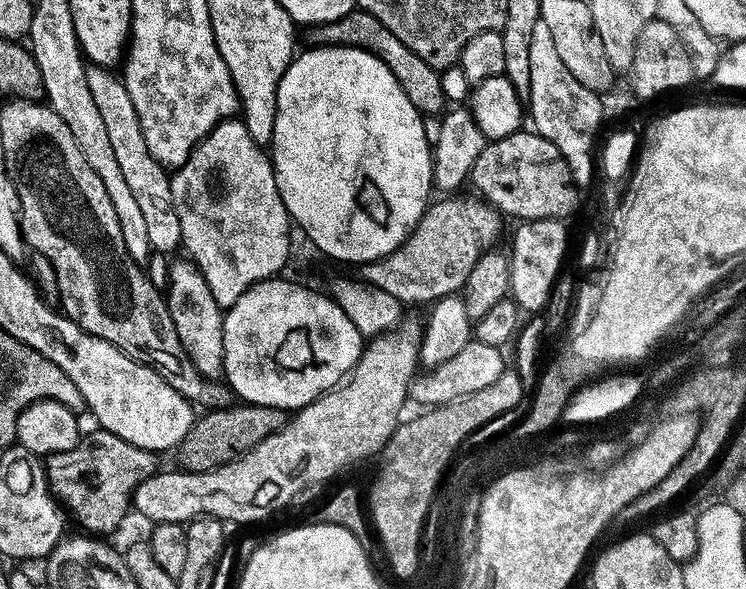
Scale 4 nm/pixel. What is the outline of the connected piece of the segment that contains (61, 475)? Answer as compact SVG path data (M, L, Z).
M96 430L90 441L81 439L72 448L53 452L47 457L44 472L48 475L47 491L59 507L67 510L88 534L112 532L130 512L133 491L158 471L157 453L139 449L116 434Z

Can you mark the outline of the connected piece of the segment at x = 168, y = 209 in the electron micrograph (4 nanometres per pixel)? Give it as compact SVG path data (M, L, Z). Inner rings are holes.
M95 66L85 67L84 73L86 86L90 86L90 94L102 114L102 123L106 125L118 167L121 168L146 222L151 251L156 254L172 254L175 248L181 247L182 226L178 226L178 210L174 210L170 194L169 173L164 165L153 158L146 146L144 131L138 122L138 110L134 110L134 102L130 102L130 94L123 79L115 71Z

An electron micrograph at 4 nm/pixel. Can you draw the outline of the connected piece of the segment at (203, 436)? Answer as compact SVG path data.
M246 403L230 408L214 408L205 411L203 415L195 421L188 436L178 445L178 453L184 459L183 467L190 472L208 472L246 455L264 438L282 430L290 419L285 409Z

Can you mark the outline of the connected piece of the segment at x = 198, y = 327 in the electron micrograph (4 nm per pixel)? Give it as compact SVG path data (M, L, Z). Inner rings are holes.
M173 259L168 265L168 286L166 299L170 318L174 318L174 330L178 330L178 342L182 342L182 350L194 362L200 375L206 380L219 381L224 374L224 333L225 309L214 302L214 294L210 294L210 286L206 286L206 278L198 270L191 259Z

